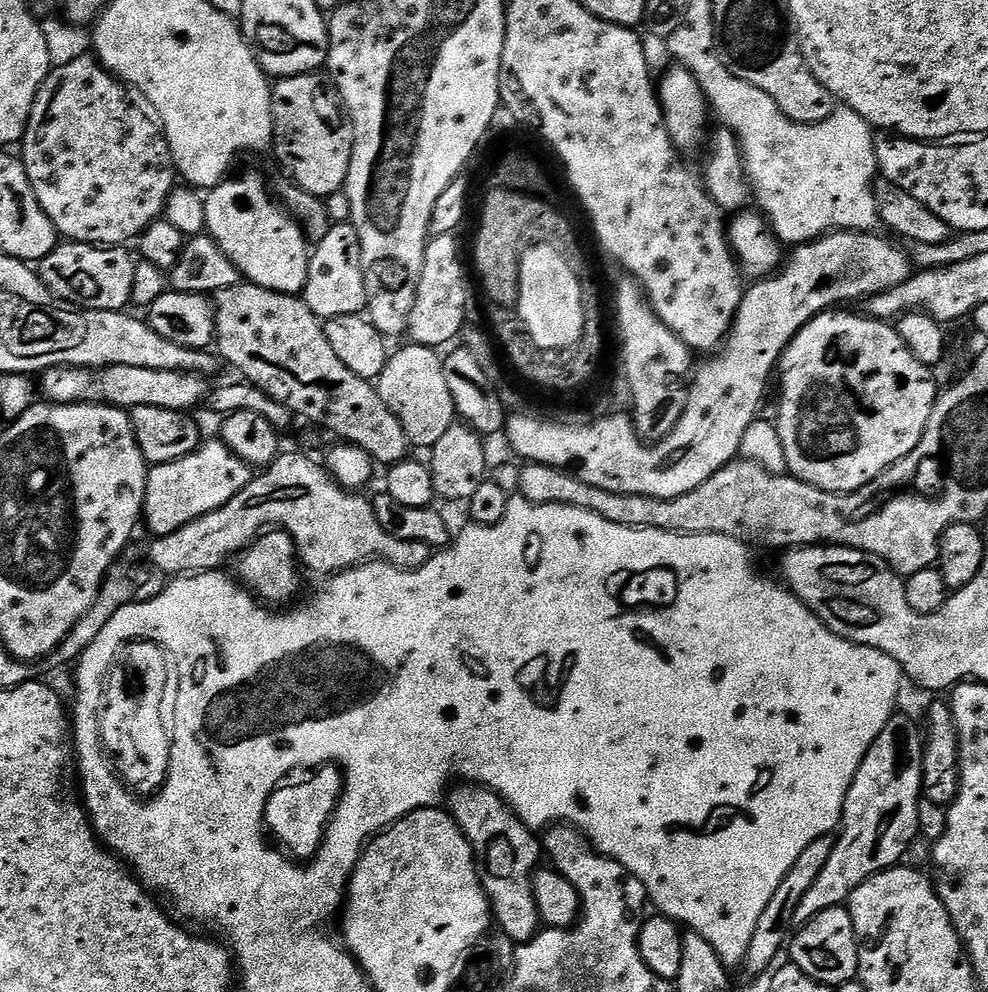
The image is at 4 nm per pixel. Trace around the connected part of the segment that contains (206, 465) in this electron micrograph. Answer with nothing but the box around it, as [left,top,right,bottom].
[143,439,253,537]

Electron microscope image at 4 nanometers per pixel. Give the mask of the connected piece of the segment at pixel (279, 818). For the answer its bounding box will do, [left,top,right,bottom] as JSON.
[264,765,346,860]

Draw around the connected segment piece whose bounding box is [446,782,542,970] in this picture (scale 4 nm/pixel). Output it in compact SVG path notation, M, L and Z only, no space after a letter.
M467 782L456 787L447 797L446 808L472 844L480 882L492 906L495 927L500 927L514 942L511 944L506 937L498 936L492 944L493 959L499 961L501 968L508 970L515 964L515 945L528 943L542 928L538 906L534 902L533 884L533 877L542 864L542 844L532 833L535 831L523 824L515 810L492 789Z

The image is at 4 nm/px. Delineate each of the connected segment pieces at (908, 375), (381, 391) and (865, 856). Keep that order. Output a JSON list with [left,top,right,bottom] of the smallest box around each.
[[774,310,938,492],[375,342,457,450],[794,715,925,926]]

